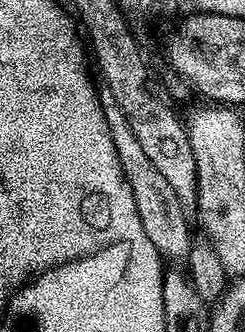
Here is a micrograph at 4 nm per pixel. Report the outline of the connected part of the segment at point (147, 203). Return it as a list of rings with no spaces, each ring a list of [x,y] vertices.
[[[99,97],[99,104],[103,107],[105,122],[123,166],[123,177],[129,182],[129,190],[133,190],[133,202],[137,202],[137,214],[141,218],[141,226],[145,226],[145,234],[149,234],[149,242],[153,242],[164,261],[186,261],[193,245],[193,237],[191,238],[191,228],[187,225],[187,216],[183,213],[186,212],[185,205],[179,201],[177,194],[173,194],[173,186],[169,186],[169,181],[158,172],[157,166],[149,162],[149,157],[145,155],[141,142],[137,142],[137,137],[133,135],[125,114],[121,114],[121,106],[117,106],[115,100],[105,100],[102,97]]]

